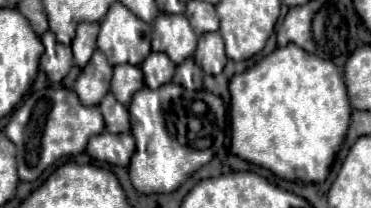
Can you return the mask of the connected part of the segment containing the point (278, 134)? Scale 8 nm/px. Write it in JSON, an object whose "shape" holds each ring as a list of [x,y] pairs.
{"shape":[[[297,44],[273,50],[243,74],[235,74],[229,80],[231,94],[231,152],[251,164],[271,170],[275,176],[321,184],[329,176],[329,168],[341,148],[341,142],[349,128],[351,106],[345,94],[345,82],[341,70],[333,62],[313,58],[313,54],[301,50]]]}

